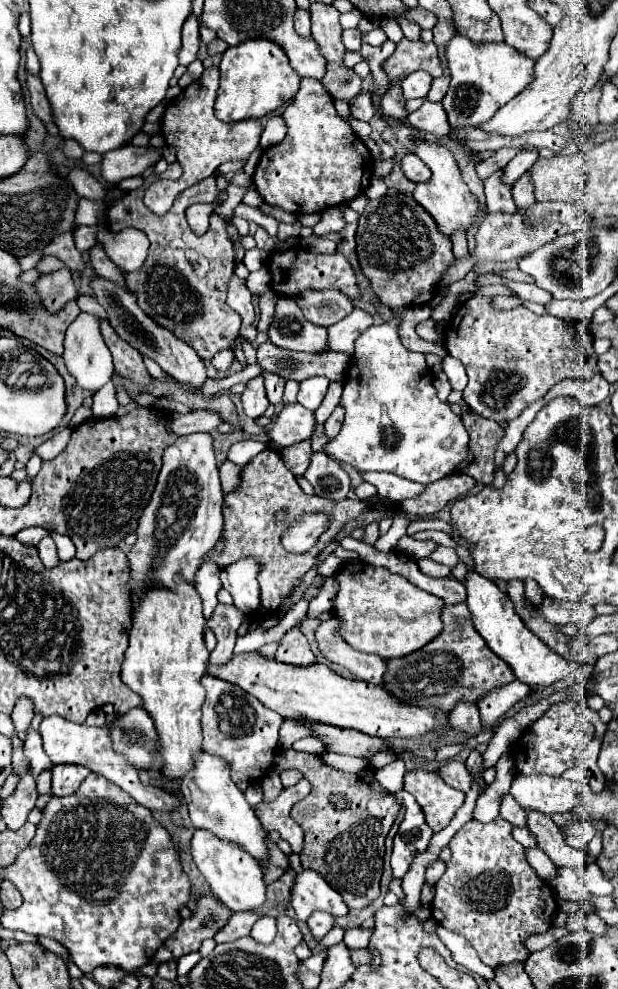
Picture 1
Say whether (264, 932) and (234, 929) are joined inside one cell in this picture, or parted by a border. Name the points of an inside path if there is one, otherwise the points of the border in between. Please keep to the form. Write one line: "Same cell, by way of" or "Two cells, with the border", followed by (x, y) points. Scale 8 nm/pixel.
Two cells, with the border (250, 935), (252, 926), (261, 918), (261, 915)

